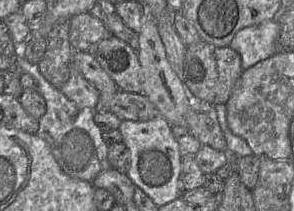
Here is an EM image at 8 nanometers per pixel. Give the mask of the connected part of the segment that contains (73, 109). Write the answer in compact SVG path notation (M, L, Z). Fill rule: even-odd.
M19 51L16 63L23 73L35 79L37 90L45 99L46 112L38 119L39 127L36 134L49 144L64 173L74 179L92 182L100 172L112 168L108 161L108 145L102 138L103 131L94 122L95 109L81 108L69 100L61 90L45 79L37 64L29 62Z

